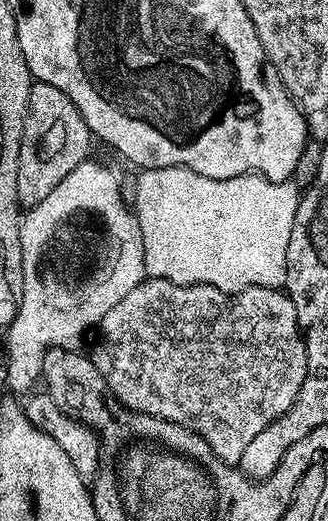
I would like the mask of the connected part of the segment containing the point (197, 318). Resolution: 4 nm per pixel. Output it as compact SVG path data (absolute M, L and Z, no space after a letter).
M146 277L103 316L101 336L91 350L91 358L104 373L112 398L122 407L183 425L203 436L224 463L236 464L255 436L293 404L303 385L307 353L297 326L295 305L284 290L276 287L226 293L207 285L184 287Z

